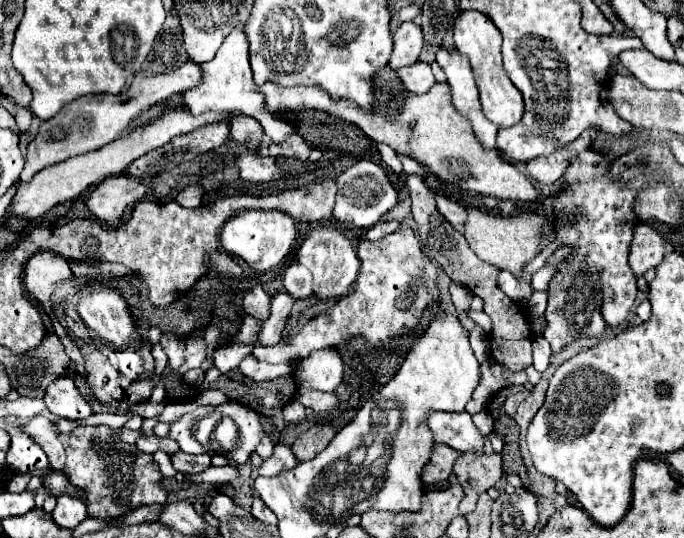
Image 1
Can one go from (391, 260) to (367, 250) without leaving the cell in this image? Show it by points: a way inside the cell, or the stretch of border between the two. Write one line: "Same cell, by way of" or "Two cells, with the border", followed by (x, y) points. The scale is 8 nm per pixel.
Same cell, by way of (384, 265)

